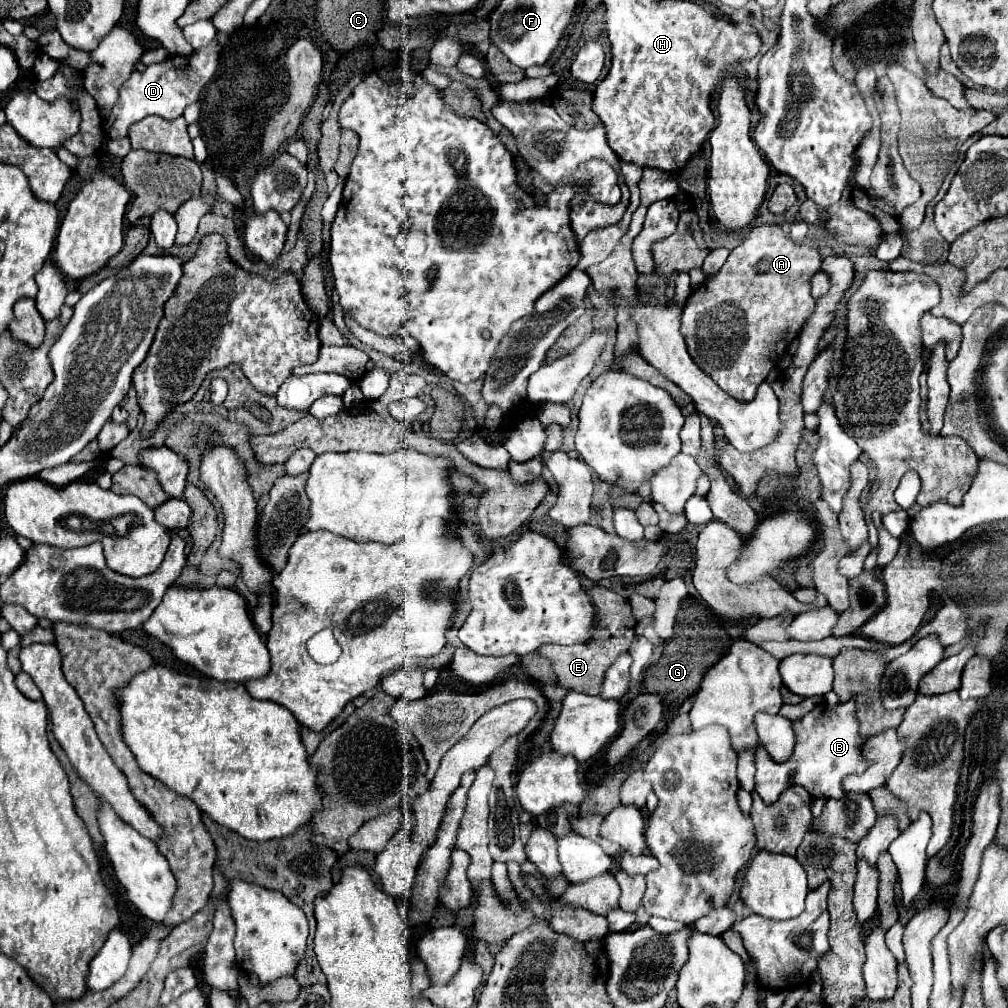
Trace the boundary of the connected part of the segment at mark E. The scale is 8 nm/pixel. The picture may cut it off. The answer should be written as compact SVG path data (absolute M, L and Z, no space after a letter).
M620 629L620 635L612 635L606 641L588 641L582 645L570 645L570 647L562 647L562 645L544 645L542 649L538 649L538 653L546 659L550 659L554 673L558 677L558 685L562 685L564 689L576 689L580 693L586 695L598 695L604 671L608 669L610 661L614 661L620 653L628 651L630 643L634 639L634 629Z

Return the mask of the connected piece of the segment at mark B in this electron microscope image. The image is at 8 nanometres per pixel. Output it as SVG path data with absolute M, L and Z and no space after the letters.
M854 701L840 703L836 709L830 709L828 705L818 705L814 711L796 719L792 725L796 733L796 747L788 761L784 763L770 761L764 747L758 745L756 755L754 755L754 765L756 765L754 791L762 797L766 805L772 805L778 799L778 795L790 785L804 787L812 797L842 799L844 791L842 791L840 781L846 775L862 773L868 767L868 761L864 761L860 755L864 741L858 735L858 721L854 717Z

